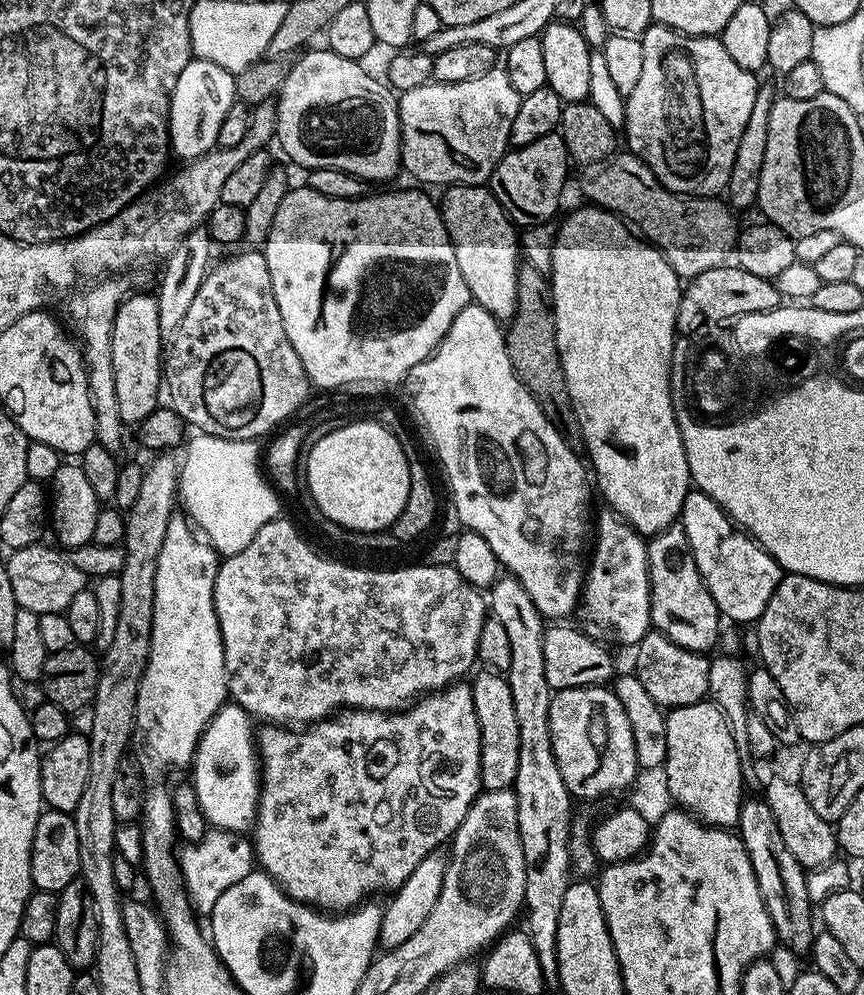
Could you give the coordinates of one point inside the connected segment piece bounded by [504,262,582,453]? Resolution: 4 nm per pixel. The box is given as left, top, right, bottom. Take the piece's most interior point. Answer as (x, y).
(530, 336)

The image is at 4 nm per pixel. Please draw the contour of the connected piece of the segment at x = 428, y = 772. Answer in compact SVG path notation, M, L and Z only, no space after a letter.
M457 682L442 688L438 692L427 693L415 701L411 706L405 707L403 710L394 712L366 712L363 710L340 710L327 720L319 720L317 724L309 724L301 727L299 730L289 730L284 726L264 726L259 729L256 736L256 746L258 749L258 763L260 765L260 801L256 807L256 822L250 832L250 839L254 845L254 860L263 871L267 872L280 889L290 897L291 900L298 900L301 904L309 905L317 910L323 910L328 914L343 914L363 903L371 892L388 892L391 893L397 888L401 888L406 882L406 878L414 870L414 866L418 866L418 862L422 862L422 858L426 858L431 852L437 851L441 846L440 843L451 841L456 827L462 822L462 818L466 818L466 814L470 810L470 806L475 802L476 797L480 795L482 789L480 787L480 731L478 730L478 714L474 714L474 698L472 697L472 686L468 682Z

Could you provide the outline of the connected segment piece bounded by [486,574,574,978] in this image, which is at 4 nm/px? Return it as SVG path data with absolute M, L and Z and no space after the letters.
M507 574L497 576L492 587L486 592L486 608L491 619L502 622L506 634L510 637L510 666L506 679L510 686L510 695L514 698L514 714L518 718L518 774L514 791L516 794L516 814L518 818L518 834L522 842L522 858L526 870L526 886L524 887L523 907L528 908L528 925L526 931L534 950L538 954L538 962L542 966L545 977L552 978L556 974L556 934L558 930L558 914L562 906L562 898L566 894L570 877L568 868L572 864L570 837L572 835L572 803L574 797L566 790L566 782L562 782L562 770L554 758L550 742L550 702L553 688L546 682L546 662L542 659L542 638L546 627L545 617L534 606L530 594L526 594L522 584Z

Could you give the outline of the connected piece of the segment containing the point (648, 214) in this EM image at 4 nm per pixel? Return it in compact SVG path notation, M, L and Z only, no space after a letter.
M627 150L603 161L595 172L596 176L590 177L584 184L585 194L592 199L589 201L593 205L615 212L621 220L631 225L643 239L654 245L664 255L666 262L670 262L670 266L681 278L687 277L689 274L697 276L707 268L721 267L727 261L724 259L727 256L729 259L730 253L735 249L738 227L736 228L736 220L732 217L733 209L726 206L723 199L716 198L709 202L707 199L700 198L695 201L696 208L684 208L685 197L664 188L656 181L655 174L637 156L633 156Z

